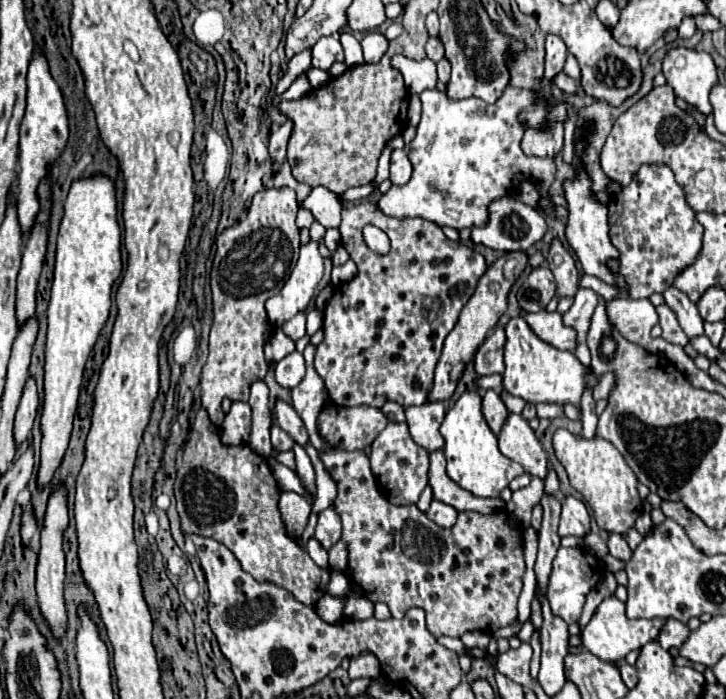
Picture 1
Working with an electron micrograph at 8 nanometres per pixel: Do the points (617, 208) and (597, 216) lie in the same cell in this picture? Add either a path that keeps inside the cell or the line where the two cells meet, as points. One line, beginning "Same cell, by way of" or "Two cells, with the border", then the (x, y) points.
Two cells, with the border (607, 205), (611, 243), (614, 244), (619, 252), (618, 260), (610, 260), (608, 264), (612, 270), (619, 272), (619, 275), (623, 276), (629, 290)

